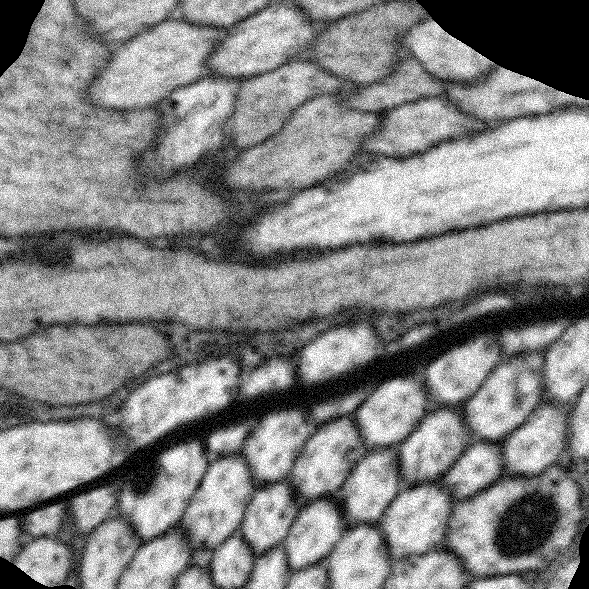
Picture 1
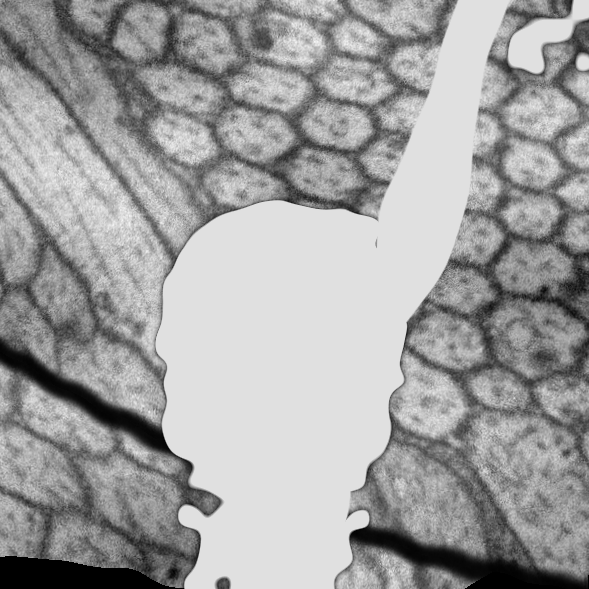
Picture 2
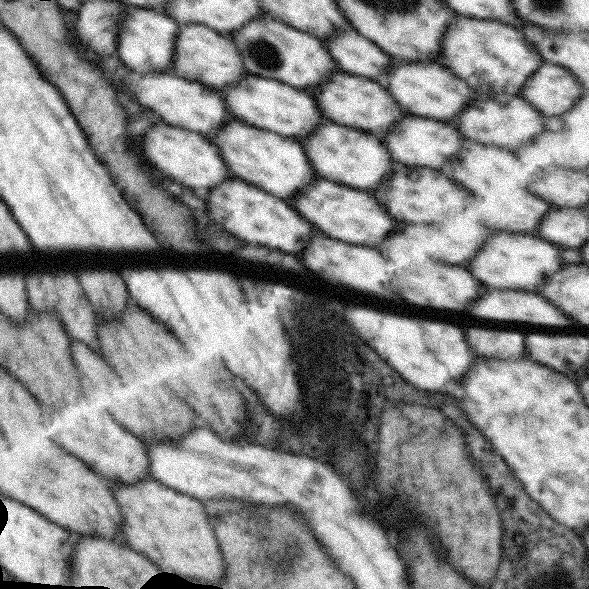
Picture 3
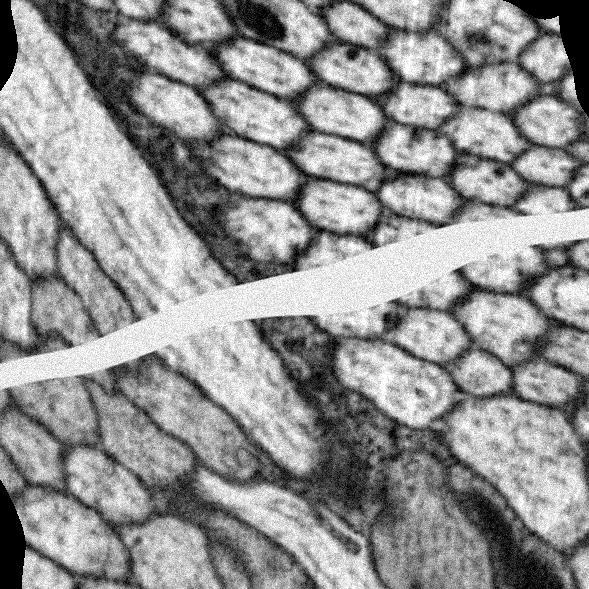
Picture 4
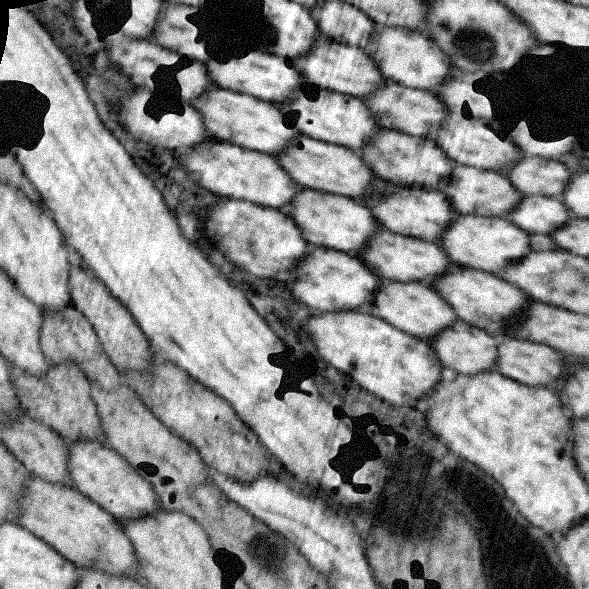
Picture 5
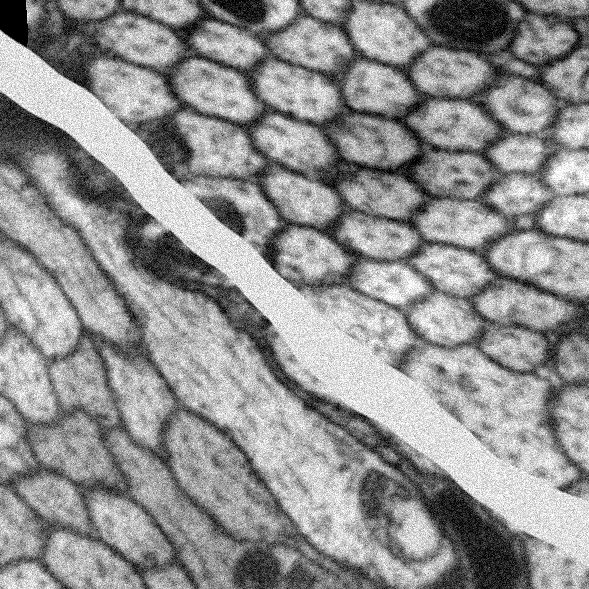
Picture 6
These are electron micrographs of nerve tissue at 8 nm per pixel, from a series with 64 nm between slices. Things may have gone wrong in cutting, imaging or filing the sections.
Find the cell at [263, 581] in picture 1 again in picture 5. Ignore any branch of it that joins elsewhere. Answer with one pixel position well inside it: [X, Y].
[534, 176]

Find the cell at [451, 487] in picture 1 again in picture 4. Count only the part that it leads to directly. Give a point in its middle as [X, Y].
[349, 23]

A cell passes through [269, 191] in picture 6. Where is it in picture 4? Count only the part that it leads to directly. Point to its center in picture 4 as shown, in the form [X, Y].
[350, 210]

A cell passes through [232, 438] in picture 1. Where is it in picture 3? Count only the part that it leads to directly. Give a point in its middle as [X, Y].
[424, 285]

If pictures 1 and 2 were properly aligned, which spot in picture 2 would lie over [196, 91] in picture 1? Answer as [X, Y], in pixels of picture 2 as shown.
[129, 442]

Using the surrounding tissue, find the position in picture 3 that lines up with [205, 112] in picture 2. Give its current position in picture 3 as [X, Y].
[219, 133]

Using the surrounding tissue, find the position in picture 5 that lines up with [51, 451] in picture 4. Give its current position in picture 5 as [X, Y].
[47, 437]

